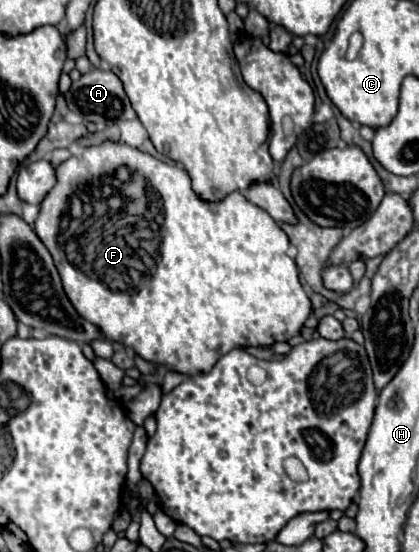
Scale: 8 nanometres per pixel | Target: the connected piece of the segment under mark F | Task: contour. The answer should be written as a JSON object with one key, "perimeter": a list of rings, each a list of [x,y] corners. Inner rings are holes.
{"perimeter":[[[104,141],[100,145],[86,147],[80,155],[72,155],[70,159],[60,163],[56,167],[56,185],[48,191],[48,195],[40,203],[40,215],[34,223],[34,229],[38,231],[38,237],[42,239],[42,243],[48,247],[48,251],[54,259],[54,265],[58,267],[58,273],[62,277],[62,285],[66,287],[68,299],[72,301],[76,311],[86,321],[100,327],[100,331],[104,333],[106,339],[128,345],[146,361],[166,365],[168,369],[174,369],[180,373],[192,375],[192,373],[210,371],[210,367],[218,361],[218,357],[222,357],[224,353],[228,353],[236,347],[242,347],[242,345],[258,347],[258,345],[272,345],[278,341],[288,341],[290,337],[300,333],[300,329],[304,327],[304,321],[310,315],[310,299],[298,281],[298,267],[296,267],[294,259],[288,255],[288,247],[290,247],[288,235],[276,225],[274,219],[270,219],[270,215],[266,215],[266,211],[262,211],[262,207],[254,207],[254,203],[250,203],[240,191],[232,191],[230,195],[226,195],[224,199],[214,201],[214,203],[204,201],[192,191],[190,177],[184,167],[158,161],[156,157],[142,153],[126,143]],[[120,167],[134,173],[136,179],[140,177],[138,183],[142,181],[142,185],[150,185],[152,193],[156,197],[150,201],[134,201],[130,197],[130,191],[132,191],[132,189],[128,189],[130,185],[120,185],[116,179],[116,169],[120,169]]]}

